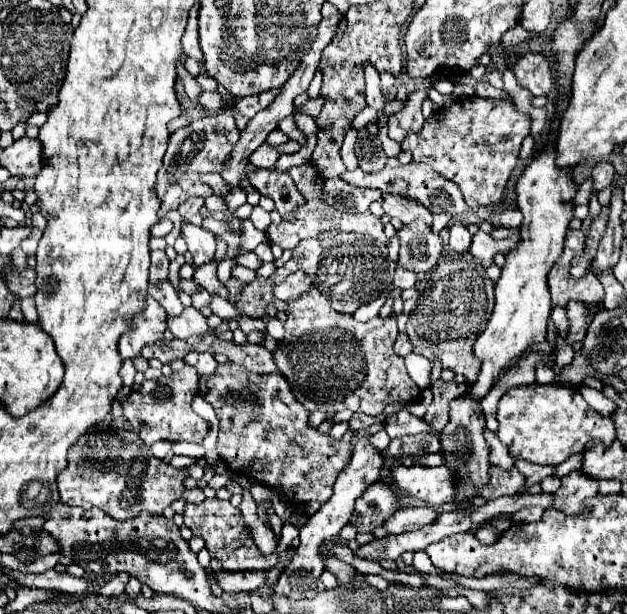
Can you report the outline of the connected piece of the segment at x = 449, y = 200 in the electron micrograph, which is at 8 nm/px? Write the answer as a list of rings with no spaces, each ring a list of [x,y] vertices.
[[[410,162],[406,166],[402,166],[402,164],[388,166],[382,174],[380,174],[380,170],[378,172],[364,172],[362,168],[356,168],[352,172],[346,172],[342,178],[354,186],[360,186],[360,188],[380,188],[386,194],[398,194],[398,196],[404,196],[408,200],[416,200],[422,206],[426,206],[432,214],[460,216],[468,210],[460,188],[456,184],[448,182],[446,178],[440,178],[436,172],[432,172],[430,166],[424,166],[424,164]]]

